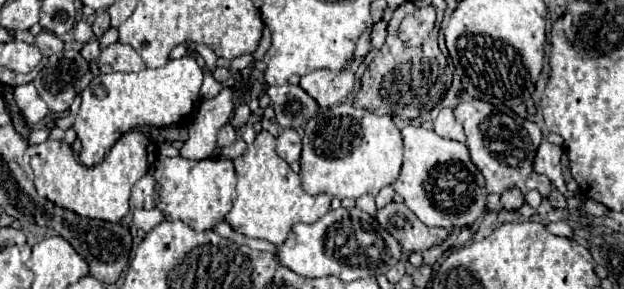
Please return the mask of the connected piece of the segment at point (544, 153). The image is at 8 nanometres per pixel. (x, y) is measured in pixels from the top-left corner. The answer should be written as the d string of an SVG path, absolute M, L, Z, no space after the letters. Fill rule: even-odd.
M542 140L540 148L538 148L538 154L536 154L536 160L534 160L534 170L538 174L548 176L557 190L560 190L565 197L569 197L575 194L567 189L562 170L560 170L562 152L564 152L562 146L556 146L556 144L550 144L548 140Z

